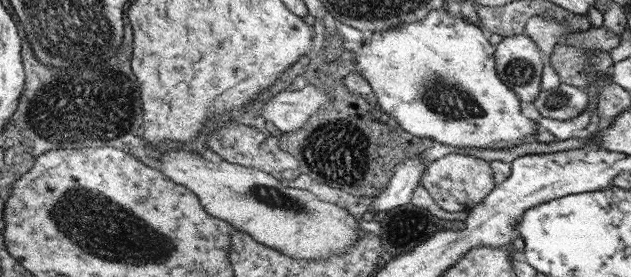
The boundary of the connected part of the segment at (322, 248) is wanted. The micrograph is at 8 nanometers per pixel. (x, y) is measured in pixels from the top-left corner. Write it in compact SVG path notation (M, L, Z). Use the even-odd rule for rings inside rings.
M185 149L165 151L157 163L161 165L159 171L167 179L195 193L211 217L227 221L239 231L245 231L257 243L273 247L293 259L327 259L331 253L351 249L359 239L361 229L355 223L355 215L351 215L347 209L333 203L323 203L311 191L283 185L273 175L263 171L227 161L215 165Z

